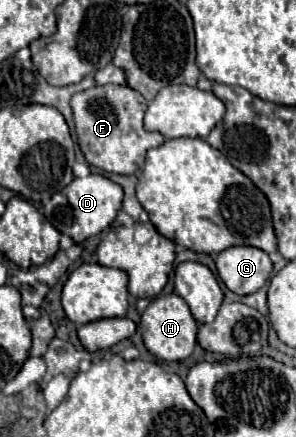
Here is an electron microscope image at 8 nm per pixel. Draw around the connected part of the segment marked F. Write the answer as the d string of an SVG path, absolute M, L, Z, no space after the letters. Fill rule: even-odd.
M95 86L73 94L71 98L73 120L79 148L89 164L111 174L135 174L137 166L143 168L145 154L165 142L159 132L147 132L143 128L143 116L147 110L147 100L129 86Z

